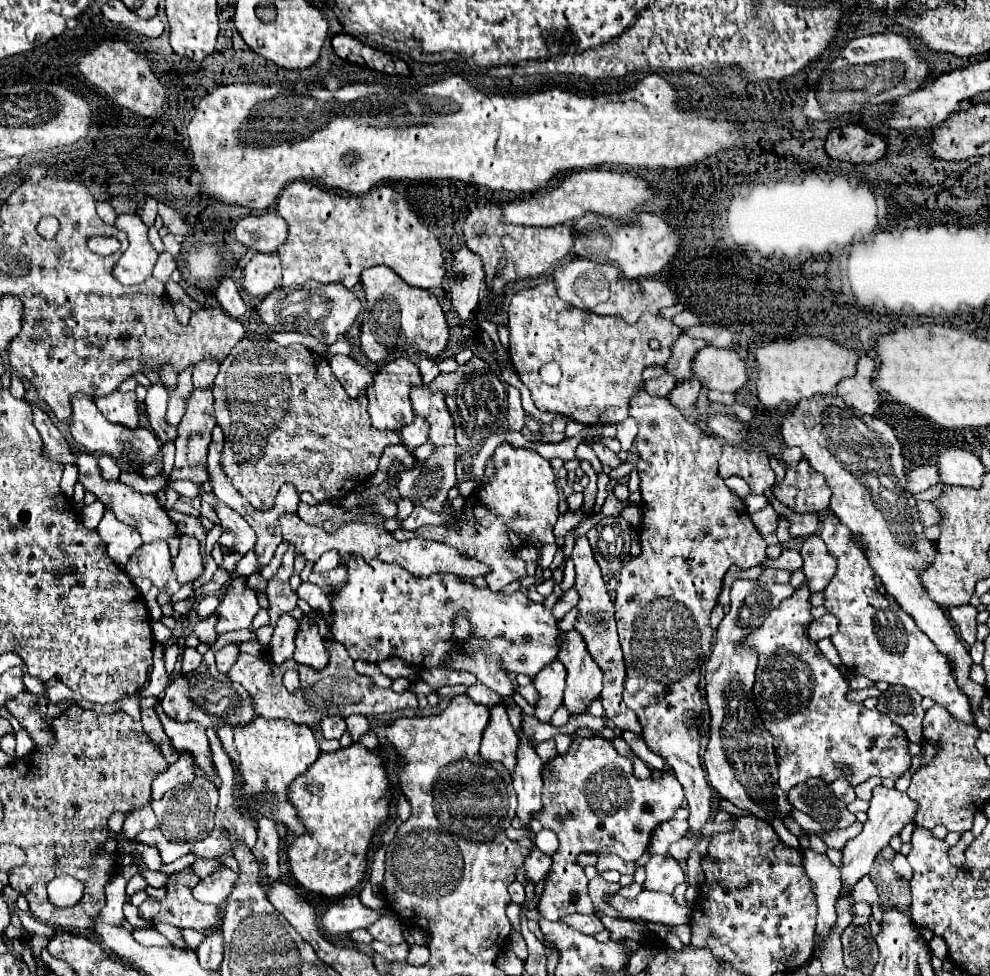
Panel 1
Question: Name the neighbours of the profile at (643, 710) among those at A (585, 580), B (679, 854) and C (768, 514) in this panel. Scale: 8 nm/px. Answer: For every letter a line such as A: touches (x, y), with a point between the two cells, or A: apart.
A: touches (625, 670)
B: touches (691, 839)
C: touches (754, 525)

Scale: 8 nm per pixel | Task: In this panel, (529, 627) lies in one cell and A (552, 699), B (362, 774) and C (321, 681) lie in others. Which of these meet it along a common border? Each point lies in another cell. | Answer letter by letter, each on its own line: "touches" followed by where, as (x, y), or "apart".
A: touches (543, 668)
B: apart
C: touches (344, 648)

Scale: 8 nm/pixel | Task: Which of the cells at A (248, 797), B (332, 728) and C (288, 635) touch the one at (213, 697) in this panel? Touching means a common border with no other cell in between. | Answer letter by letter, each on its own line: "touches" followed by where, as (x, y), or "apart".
A: touches (237, 726)
B: apart
C: apart

